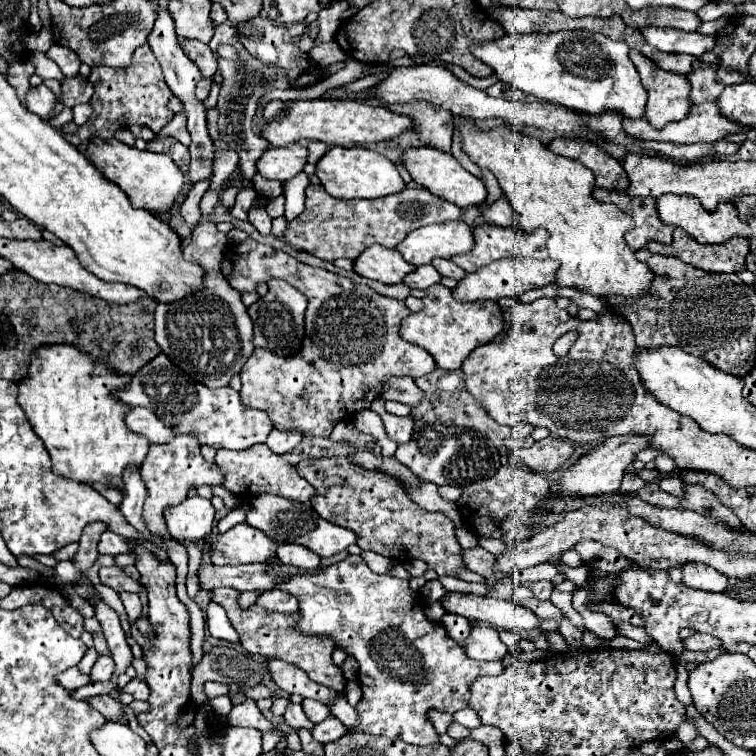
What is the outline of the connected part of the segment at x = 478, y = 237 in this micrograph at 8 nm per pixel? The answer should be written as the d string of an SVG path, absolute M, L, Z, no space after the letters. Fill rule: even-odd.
M495 225L475 227L473 235L475 235L475 247L469 253L453 257L453 261L467 273L475 273L479 267L485 267L505 257L527 255L541 259L545 243L549 239L547 231L535 231L527 235L517 229L495 227Z

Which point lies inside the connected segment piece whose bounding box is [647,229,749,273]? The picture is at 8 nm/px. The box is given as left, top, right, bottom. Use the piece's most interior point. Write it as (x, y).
(729, 257)

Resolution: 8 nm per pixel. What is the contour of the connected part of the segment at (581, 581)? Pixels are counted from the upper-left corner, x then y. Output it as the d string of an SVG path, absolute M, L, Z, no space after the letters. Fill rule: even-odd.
M555 561L555 565L557 565L557 567L559 567L559 571L561 571L561 573L565 573L565 575L567 575L567 579L569 579L569 581L573 581L577 587L585 585L585 581L587 581L587 577L589 577L589 571L587 571L587 569L567 569L567 567L561 567L561 565L559 565L559 561Z

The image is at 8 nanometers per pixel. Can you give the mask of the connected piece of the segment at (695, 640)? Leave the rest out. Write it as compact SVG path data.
M695 633L691 637L687 637L683 641L685 649L689 651L709 651L709 649L721 649L721 641L715 639L715 635L703 635L703 633Z

